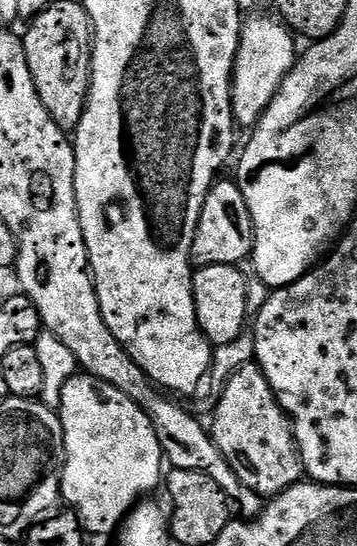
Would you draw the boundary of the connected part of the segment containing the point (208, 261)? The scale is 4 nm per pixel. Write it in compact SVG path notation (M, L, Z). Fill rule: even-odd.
M233 178L224 179L215 182L210 188L204 201L204 209L200 213L200 221L196 225L196 237L192 241L190 254L191 264L195 268L208 265L242 265L254 253L254 226L252 213L248 213L248 201L244 201L244 193L240 193Z

